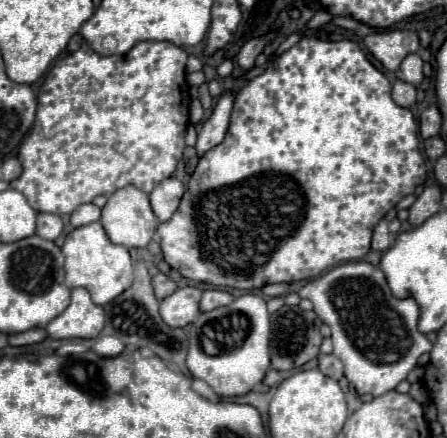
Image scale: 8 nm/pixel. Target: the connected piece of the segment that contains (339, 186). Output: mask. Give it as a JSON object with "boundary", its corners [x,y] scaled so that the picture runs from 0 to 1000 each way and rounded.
{"boundary":[[[680,82],[667,103],[626,126],[622,139],[586,171],[559,180],[555,194],[528,217],[510,304],[492,331],[447,358],[398,473],[407,491],[389,491],[380,505],[353,514],[358,559],[376,605],[434,642],[461,642],[488,655],[573,660],[591,646],[653,646],[702,637],[734,610],[810,591],[828,573],[828,541],[837,518],[899,450],[922,445],[926,432],[953,409],[953,372],[940,354],[940,313],[931,313],[935,285],[926,276],[926,263],[913,249],[886,240],[872,212],[872,185],[819,135],[792,94],[732,94],[705,82]]]}

